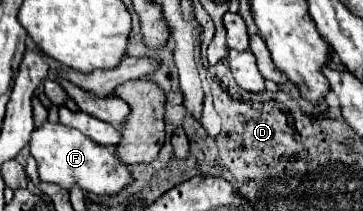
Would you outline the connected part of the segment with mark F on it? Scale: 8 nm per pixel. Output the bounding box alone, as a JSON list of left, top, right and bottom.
[31,123,131,195]

